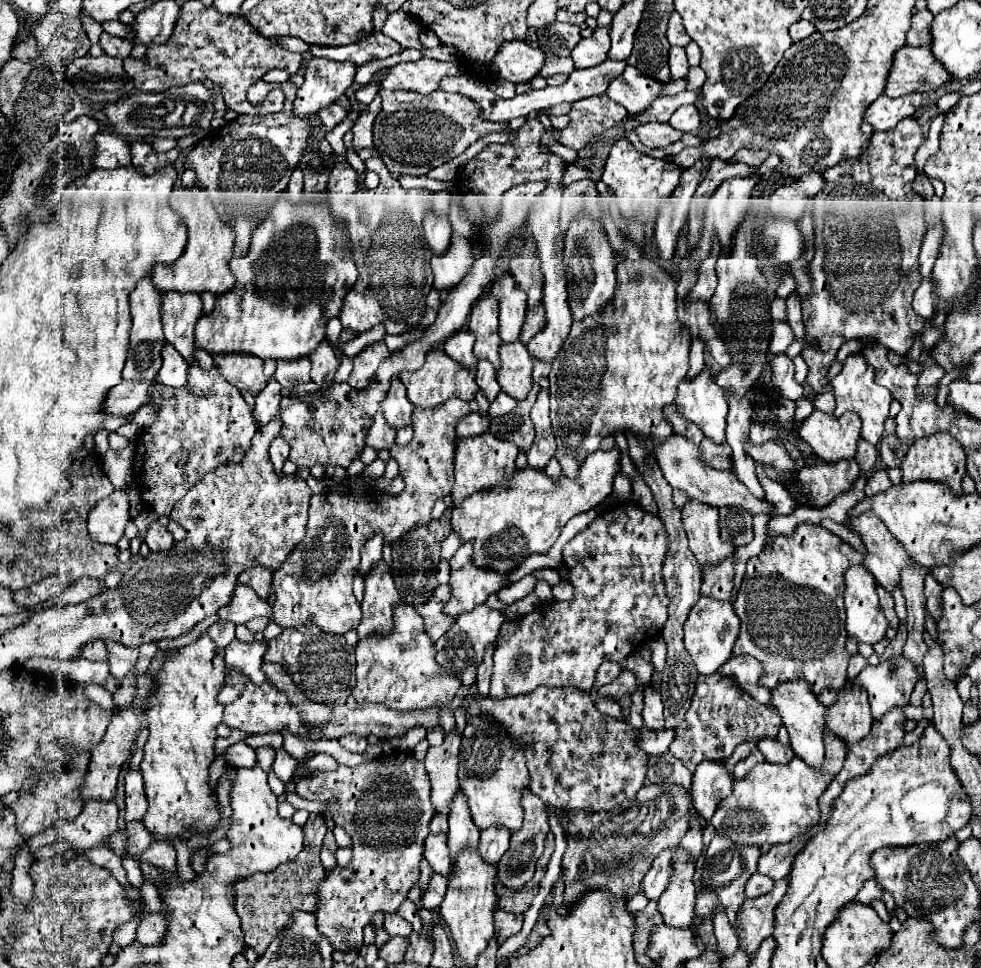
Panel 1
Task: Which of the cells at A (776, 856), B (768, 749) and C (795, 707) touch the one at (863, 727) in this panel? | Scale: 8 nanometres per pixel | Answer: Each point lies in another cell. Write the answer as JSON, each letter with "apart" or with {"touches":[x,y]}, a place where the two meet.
{"A":"apart","B":"apart","C":{"touches":[825,717]}}

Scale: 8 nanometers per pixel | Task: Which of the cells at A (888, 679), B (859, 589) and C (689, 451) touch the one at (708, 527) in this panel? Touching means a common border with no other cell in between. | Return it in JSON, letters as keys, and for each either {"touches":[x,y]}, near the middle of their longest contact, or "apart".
{"A":"apart","B":"apart","C":{"touches":[704,502]}}

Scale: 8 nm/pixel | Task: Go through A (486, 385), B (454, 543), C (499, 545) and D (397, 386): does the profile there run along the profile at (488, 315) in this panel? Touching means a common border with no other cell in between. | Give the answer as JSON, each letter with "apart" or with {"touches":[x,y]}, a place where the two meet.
{"A":{"touches":[489,362]},"B":"apart","C":"apart","D":"apart"}

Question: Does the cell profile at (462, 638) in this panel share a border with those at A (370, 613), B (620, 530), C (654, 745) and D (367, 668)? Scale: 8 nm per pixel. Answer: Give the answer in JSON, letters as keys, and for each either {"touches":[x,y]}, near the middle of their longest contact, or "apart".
{"A":"apart","B":{"touches":[500,628]},"C":"apart","D":{"touches":[444,667]}}

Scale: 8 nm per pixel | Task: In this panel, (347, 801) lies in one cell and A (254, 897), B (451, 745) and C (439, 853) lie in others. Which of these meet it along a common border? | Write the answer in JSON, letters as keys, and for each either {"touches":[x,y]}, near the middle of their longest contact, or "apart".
{"A":{"touches":[316,891]},"B":{"touches":[430,787]},"C":{"touches":[424,843]}}

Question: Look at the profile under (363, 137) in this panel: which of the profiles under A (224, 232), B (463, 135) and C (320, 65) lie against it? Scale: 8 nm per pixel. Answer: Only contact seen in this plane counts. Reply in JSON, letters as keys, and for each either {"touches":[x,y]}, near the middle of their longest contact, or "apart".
{"A":"apart","B":{"touches":[374,119]},"C":"apart"}

